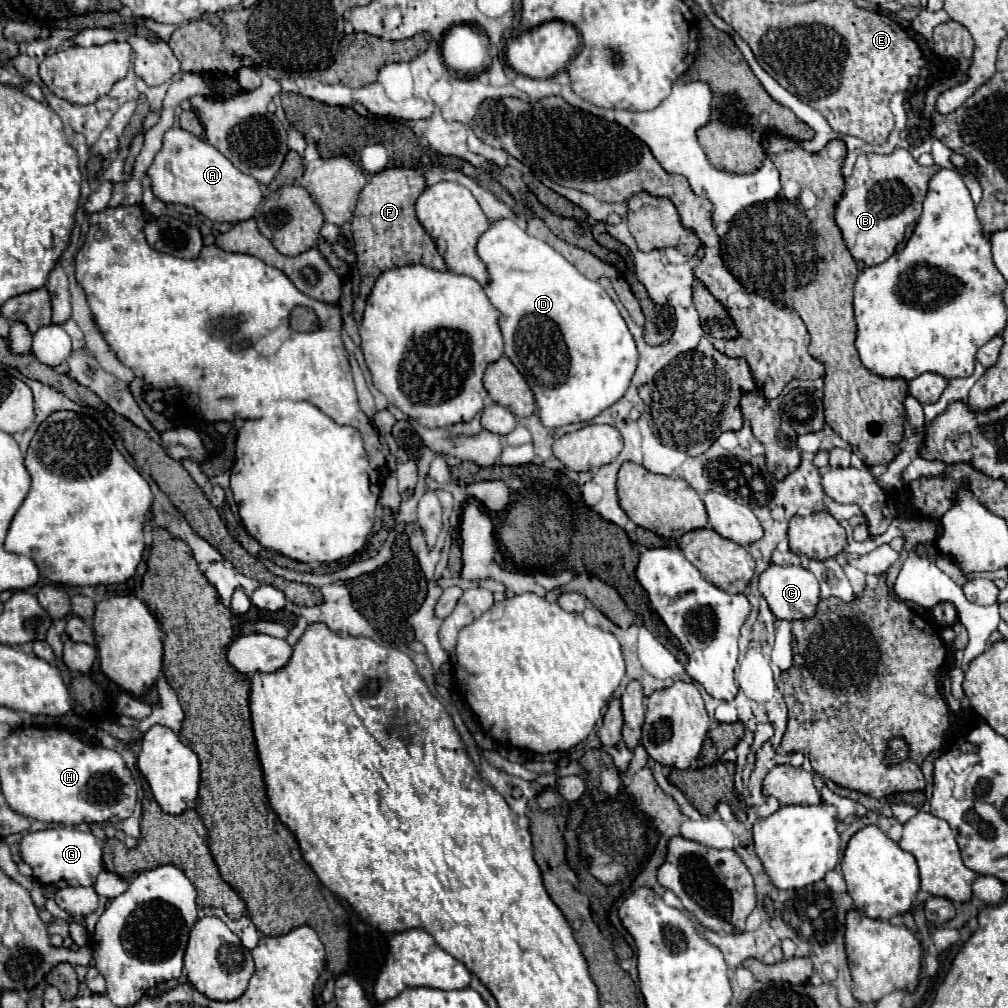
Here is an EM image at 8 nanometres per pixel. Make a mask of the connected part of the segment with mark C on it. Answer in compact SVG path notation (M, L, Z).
M770 565L762 575L760 575L760 585L758 585L760 593L764 595L764 599L768 601L770 611L778 617L778 619L806 619L812 617L816 611L816 605L820 601L820 589L818 589L818 581L816 577L812 577L812 573L808 573L808 569L804 567L796 567L796 565Z

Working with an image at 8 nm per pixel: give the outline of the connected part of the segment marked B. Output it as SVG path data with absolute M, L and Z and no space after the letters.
M896 147L888 155L876 155L876 153L862 153L854 165L854 171L850 179L846 179L846 191L842 199L836 205L836 223L844 235L844 243L850 249L852 257L856 261L864 261L866 267L884 263L894 249L904 241L906 229L918 221L922 213L922 201L926 197L928 181L936 173L936 165L922 167L916 163L916 159L910 155L908 149Z

